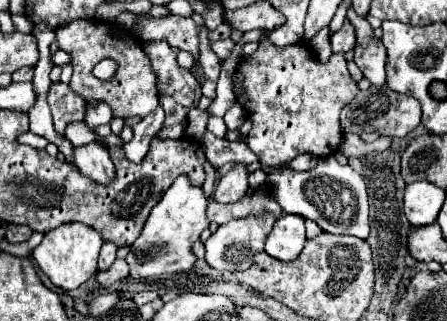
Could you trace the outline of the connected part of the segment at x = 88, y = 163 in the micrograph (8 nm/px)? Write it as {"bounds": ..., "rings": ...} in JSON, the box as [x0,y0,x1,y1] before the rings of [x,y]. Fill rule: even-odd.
{"bounds":[74,144,114,184],"rings":[[[84,144],[74,148],[74,166],[88,178],[96,180],[98,184],[110,184],[114,178],[114,164],[108,156],[106,146],[102,144]]]}

